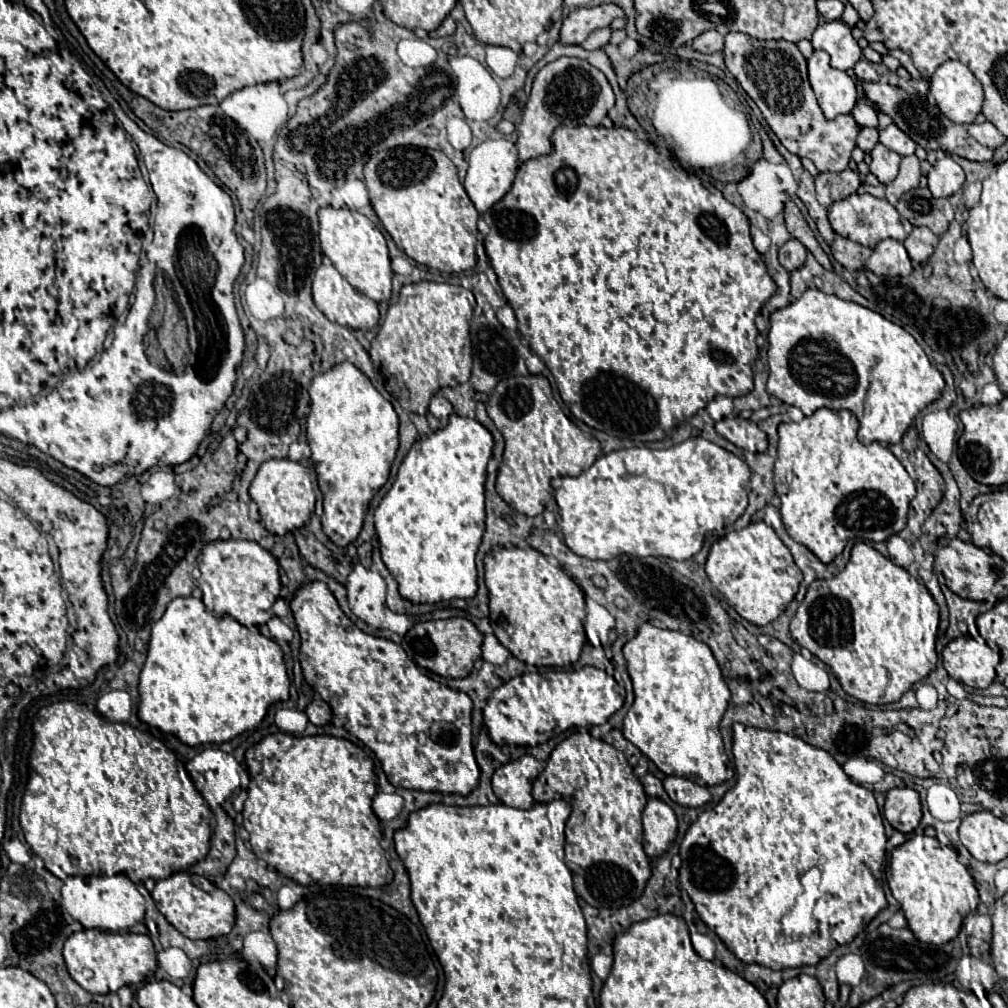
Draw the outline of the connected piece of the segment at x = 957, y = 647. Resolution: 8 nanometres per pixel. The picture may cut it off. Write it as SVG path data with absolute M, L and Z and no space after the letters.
M966 636L952 640L942 650L942 658L950 678L970 688L988 688L996 678L994 668L1000 662L1000 654L988 644Z

